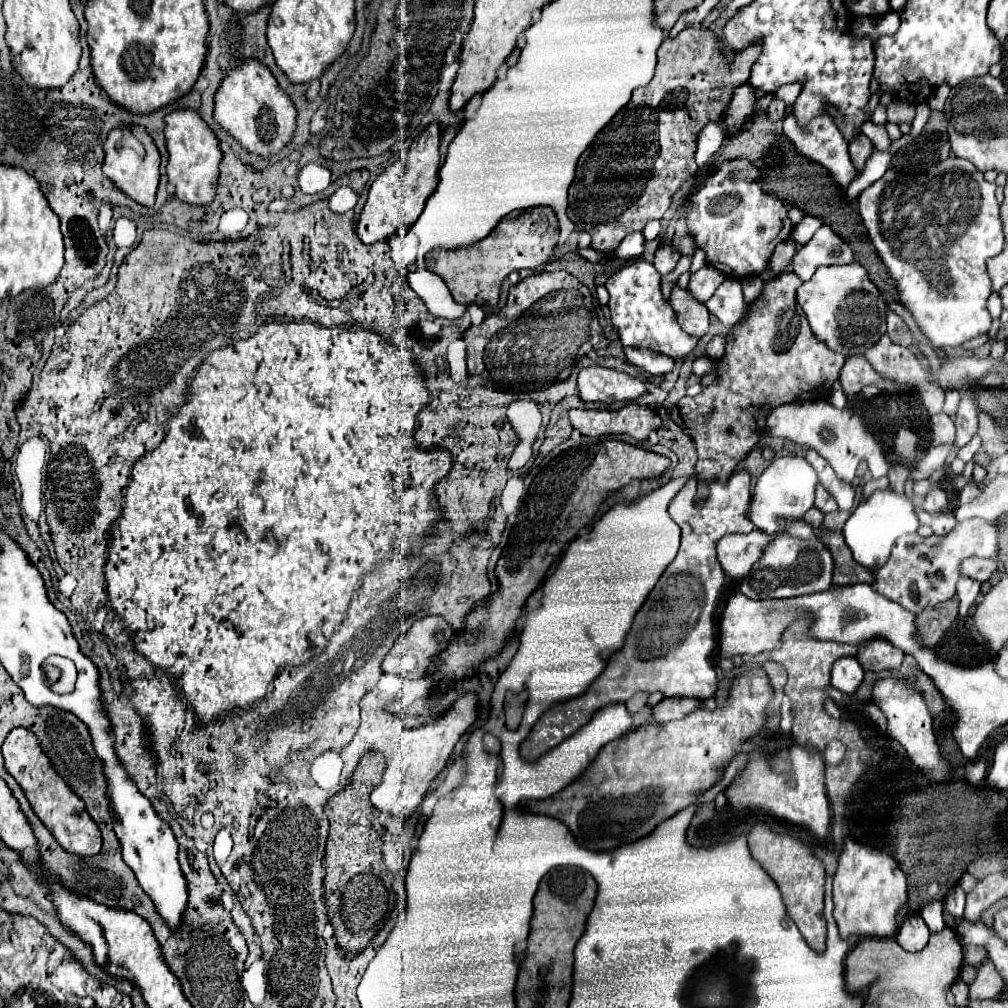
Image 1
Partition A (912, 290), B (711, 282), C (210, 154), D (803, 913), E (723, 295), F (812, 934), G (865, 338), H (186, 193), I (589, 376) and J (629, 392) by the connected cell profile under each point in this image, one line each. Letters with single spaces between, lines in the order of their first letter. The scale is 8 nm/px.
A
B
C H
D F
E
G
I J

